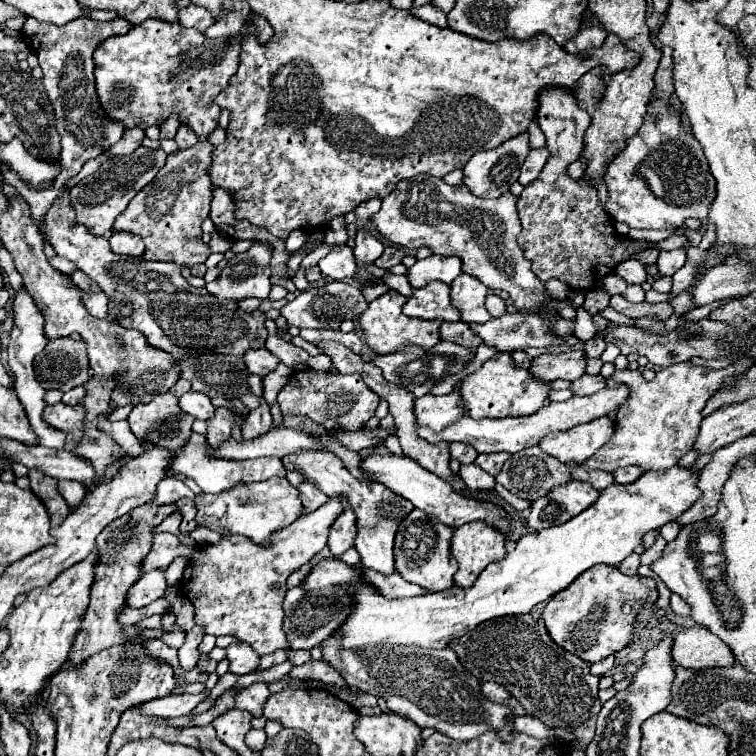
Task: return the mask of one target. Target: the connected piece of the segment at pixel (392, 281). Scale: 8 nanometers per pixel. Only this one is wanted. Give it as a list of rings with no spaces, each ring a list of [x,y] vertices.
[[[384,274],[382,278],[380,278],[386,286],[390,286],[392,290],[398,290],[400,294],[404,294],[404,296],[408,296],[410,292],[412,292],[412,286],[408,284],[408,280],[406,280],[406,276],[396,276],[396,274]]]

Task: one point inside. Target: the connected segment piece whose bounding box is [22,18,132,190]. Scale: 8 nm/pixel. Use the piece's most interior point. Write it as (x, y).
(65, 52)

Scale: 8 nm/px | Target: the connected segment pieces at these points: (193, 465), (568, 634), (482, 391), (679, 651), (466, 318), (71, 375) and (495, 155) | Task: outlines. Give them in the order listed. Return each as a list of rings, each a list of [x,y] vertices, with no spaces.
[[[192,434],[188,444],[180,450],[176,450],[176,460],[172,462],[170,472],[172,474],[186,474],[188,478],[192,478],[204,492],[208,494],[220,494],[226,492],[230,488],[234,488],[236,484],[242,482],[262,482],[268,480],[272,476],[286,476],[286,470],[282,466],[280,458],[256,458],[256,460],[242,460],[242,462],[234,462],[234,460],[216,460],[216,458],[208,458],[204,452],[204,438],[202,434]]]
[[[596,566],[588,570],[588,574],[580,574],[568,590],[554,594],[542,610],[542,618],[548,634],[558,646],[576,654],[584,662],[594,664],[628,646],[638,610],[644,604],[654,606],[656,598],[658,592],[654,580],[626,576],[614,566]]]
[[[496,354],[486,360],[476,372],[460,380],[458,392],[464,398],[464,414],[470,418],[506,418],[506,416],[528,416],[540,410],[548,398],[548,382],[534,378],[528,370],[514,366],[508,354]]]
[[[692,626],[674,636],[672,660],[682,668],[716,668],[734,664],[732,650],[704,626]]]
[[[460,274],[452,282],[450,298],[452,298],[452,304],[456,306],[456,310],[460,310],[462,322],[472,324],[472,322],[488,322],[490,320],[490,314],[484,306],[486,294],[488,294],[488,288],[468,274]]]
[[[56,338],[46,344],[46,348],[34,358],[34,372],[36,380],[40,386],[46,390],[60,390],[68,392],[74,386],[82,386],[90,378],[90,364],[88,364],[88,354],[86,354],[86,344],[82,340],[72,340],[72,338]]]
[[[520,134],[514,136],[512,140],[500,144],[494,150],[486,150],[486,152],[476,152],[468,164],[462,168],[464,172],[464,184],[468,186],[468,190],[472,194],[476,194],[478,198],[500,198],[500,194],[508,192],[510,186],[518,180],[520,176],[520,166],[528,154],[530,146],[528,146],[528,134]]]

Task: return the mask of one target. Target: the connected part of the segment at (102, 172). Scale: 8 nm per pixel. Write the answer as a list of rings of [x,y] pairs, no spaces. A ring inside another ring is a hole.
[[[140,146],[136,152],[128,156],[108,158],[104,164],[100,164],[100,168],[94,174],[86,176],[70,190],[78,224],[86,226],[96,236],[102,236],[104,232],[112,230],[116,216],[128,206],[130,198],[134,198],[146,184],[150,184],[164,164],[166,164],[166,152],[162,148],[150,150],[144,146]]]

